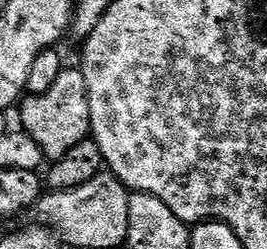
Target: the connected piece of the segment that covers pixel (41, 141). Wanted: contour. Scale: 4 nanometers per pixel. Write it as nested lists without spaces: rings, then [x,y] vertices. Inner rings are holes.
[[[66,68],[46,92],[25,97],[19,103],[19,110],[19,125],[30,136],[30,140],[34,140],[38,148],[42,148],[44,157],[48,160],[66,156],[66,152],[70,152],[74,144],[82,144],[82,140],[89,137],[92,129],[86,80],[78,68]]]

